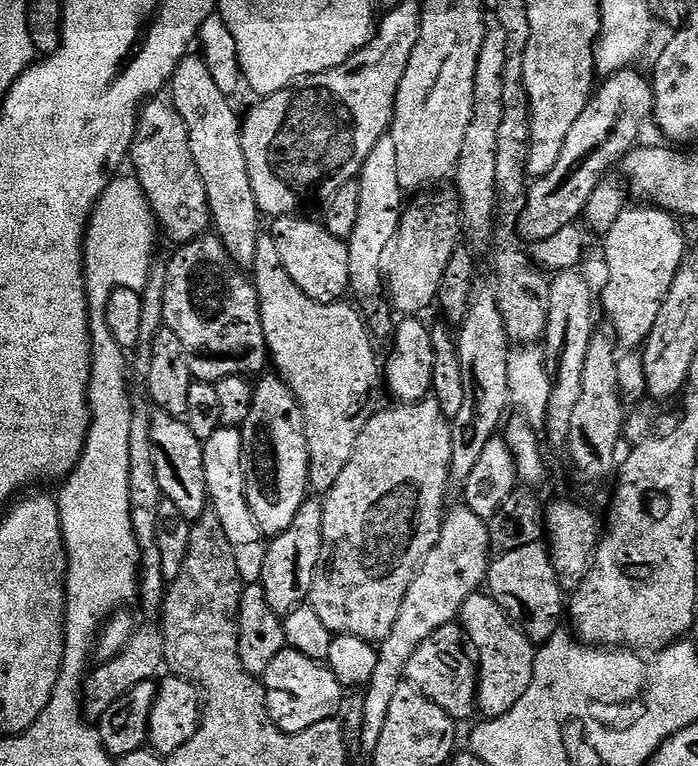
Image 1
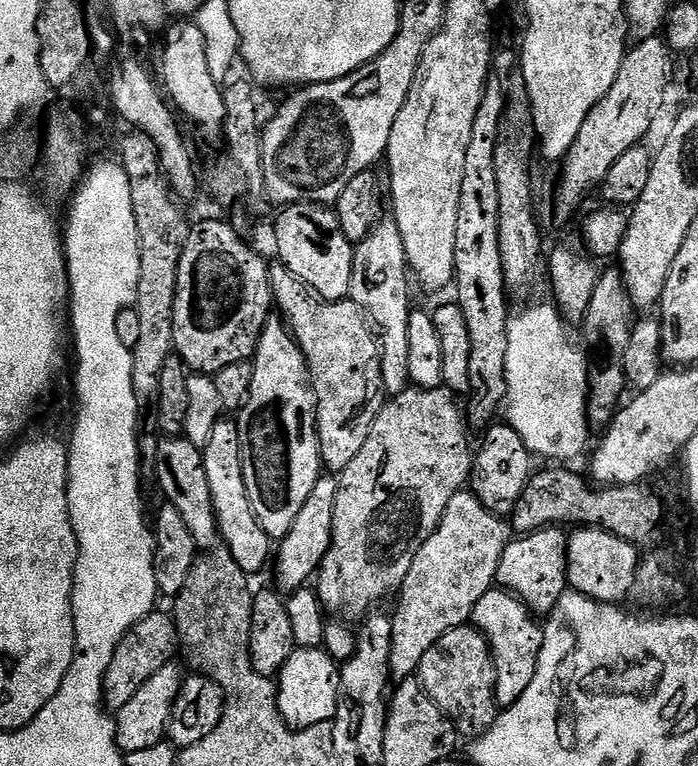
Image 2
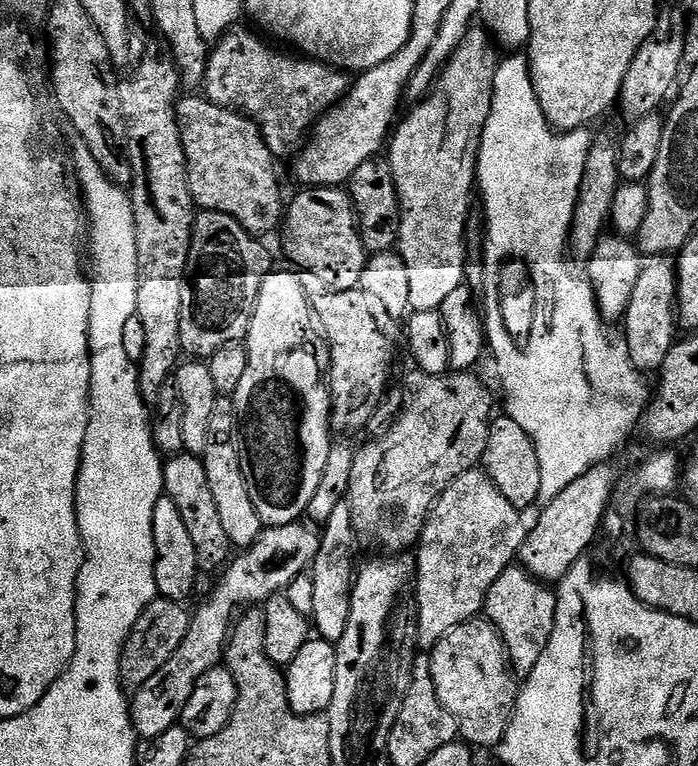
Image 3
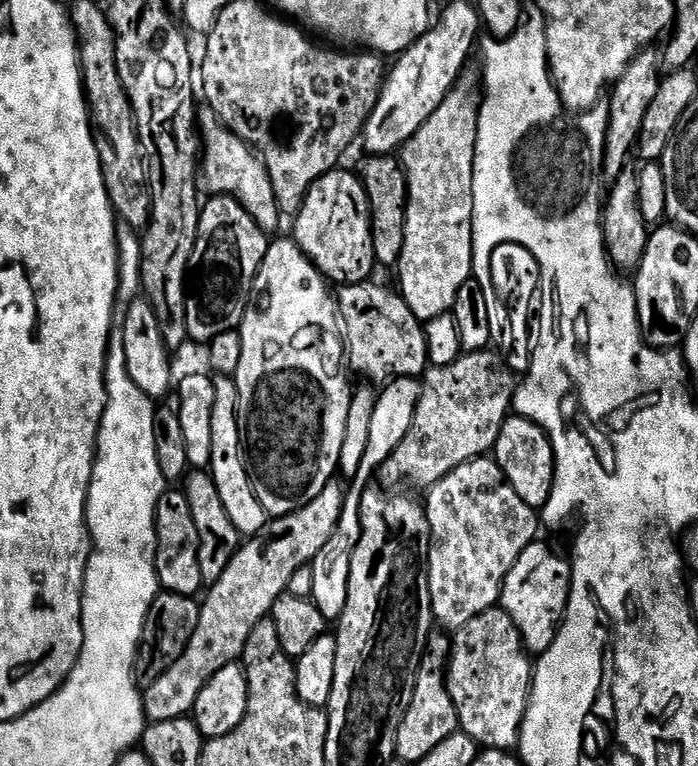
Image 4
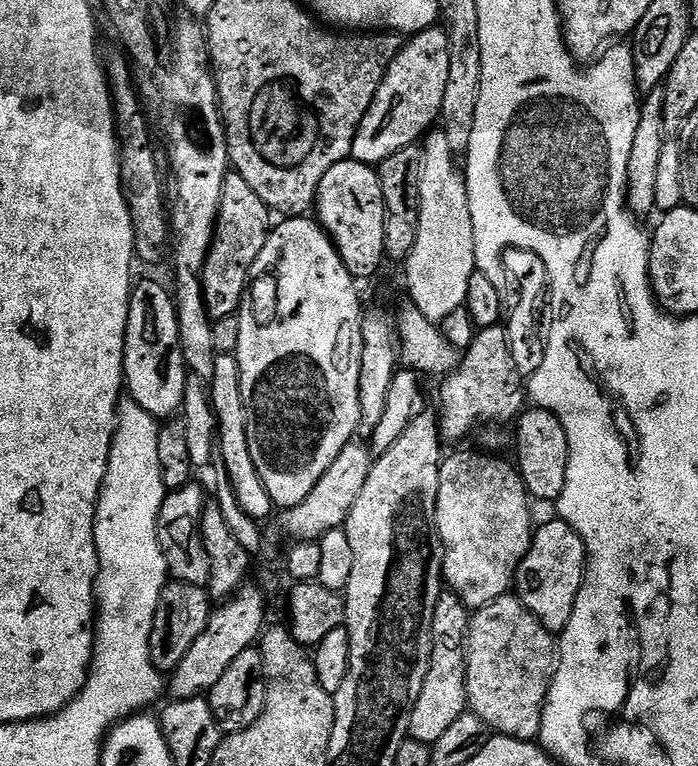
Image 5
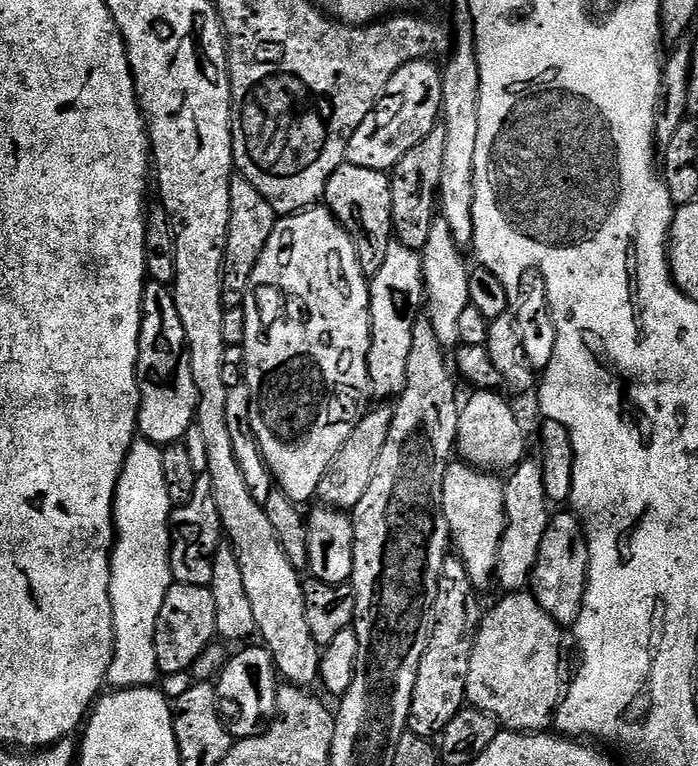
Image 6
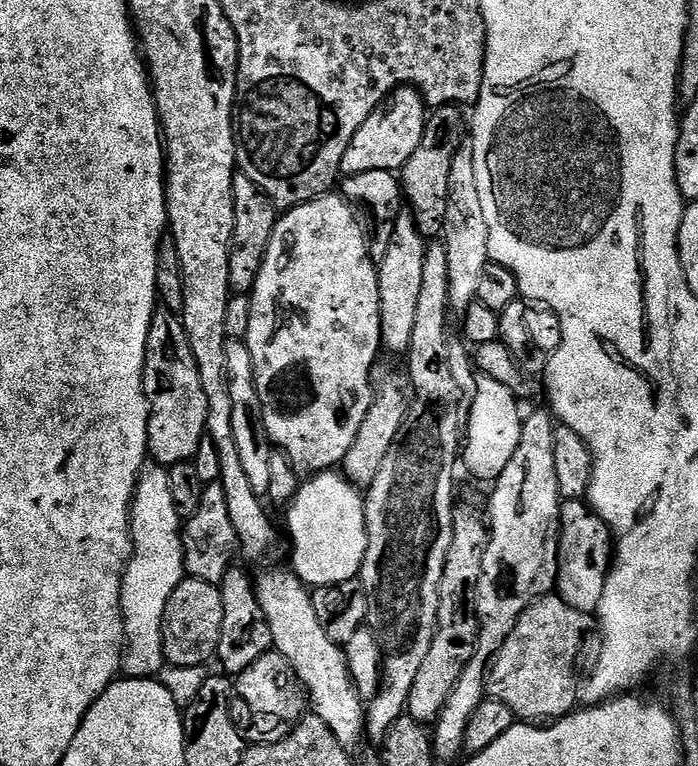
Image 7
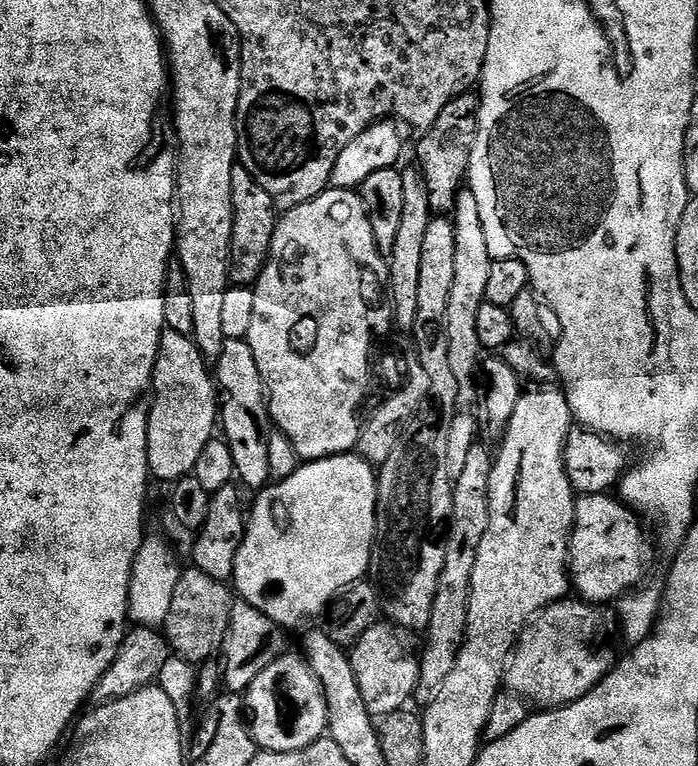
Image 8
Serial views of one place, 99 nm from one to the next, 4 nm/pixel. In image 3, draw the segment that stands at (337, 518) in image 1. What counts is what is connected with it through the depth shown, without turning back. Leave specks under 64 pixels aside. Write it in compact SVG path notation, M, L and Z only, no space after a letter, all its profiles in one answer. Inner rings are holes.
M412 370L412 373L408 376L408 392L408 401L403 401L400 413L396 416L395 421L375 437L377 440L370 441L364 449L359 449L356 452L354 470L350 470L350 486L346 497L353 518L355 535L360 538L365 536L366 539L373 540L378 547L384 548L380 550L388 554L404 554L419 545L420 536L424 533L424 527L428 517L432 514L432 507L436 505L436 499L452 485L455 476L473 471L483 461L486 442L488 441L488 426L494 416L494 413L492 413L492 396L488 393L487 386L472 372L452 372L451 374L435 376L419 370Z

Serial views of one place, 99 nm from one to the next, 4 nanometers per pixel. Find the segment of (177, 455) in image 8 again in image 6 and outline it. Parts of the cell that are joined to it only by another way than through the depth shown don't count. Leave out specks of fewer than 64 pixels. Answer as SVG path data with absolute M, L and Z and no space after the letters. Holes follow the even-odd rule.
M162 284L144 285L136 381L140 391L139 435L161 446L181 443L196 423L196 387L194 374L190 374L186 330L182 330L182 318L178 318L176 299Z

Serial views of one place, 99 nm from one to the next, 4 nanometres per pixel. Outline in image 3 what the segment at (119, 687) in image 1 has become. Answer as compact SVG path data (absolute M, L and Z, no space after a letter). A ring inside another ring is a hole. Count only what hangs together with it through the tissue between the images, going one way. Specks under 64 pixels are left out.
M158 596L135 623L120 659L120 682L125 695L133 696L174 656L189 632L191 613L183 603Z

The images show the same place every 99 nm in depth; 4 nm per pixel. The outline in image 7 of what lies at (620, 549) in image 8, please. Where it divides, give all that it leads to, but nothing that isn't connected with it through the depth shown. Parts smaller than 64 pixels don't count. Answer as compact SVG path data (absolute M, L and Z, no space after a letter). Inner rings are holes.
M564 500L560 506L560 565L558 566L558 574L556 575L555 591L564 599L566 606L574 606L574 610L585 614L595 613L600 606L602 598L602 590L606 586L606 578L608 577L609 567L614 559L614 541L612 539L612 529L606 526L606 522L598 513L595 512L584 500Z

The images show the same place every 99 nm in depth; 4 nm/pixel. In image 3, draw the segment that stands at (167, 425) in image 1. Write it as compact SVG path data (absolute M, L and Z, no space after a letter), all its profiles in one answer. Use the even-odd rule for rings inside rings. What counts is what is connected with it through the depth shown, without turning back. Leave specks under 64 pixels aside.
M173 455L164 464L164 491L172 499L174 506L178 506L178 514L182 514L186 530L190 530L201 573L207 574L215 568L223 569L229 563L234 549L230 537L226 535L226 529L222 526L218 506L214 506L214 494L210 494L210 478L206 478L203 459L199 455Z

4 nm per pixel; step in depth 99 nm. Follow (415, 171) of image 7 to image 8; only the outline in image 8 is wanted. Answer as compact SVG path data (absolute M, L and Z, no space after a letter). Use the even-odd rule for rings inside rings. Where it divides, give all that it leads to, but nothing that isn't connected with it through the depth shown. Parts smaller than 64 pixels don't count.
M471 91L463 92L443 108L442 114L438 114L438 122L419 137L420 145L416 148L416 156L420 159L417 160L418 167L426 178L433 213L450 214L456 209L456 199L468 178L470 154L474 154L479 114L479 99Z

